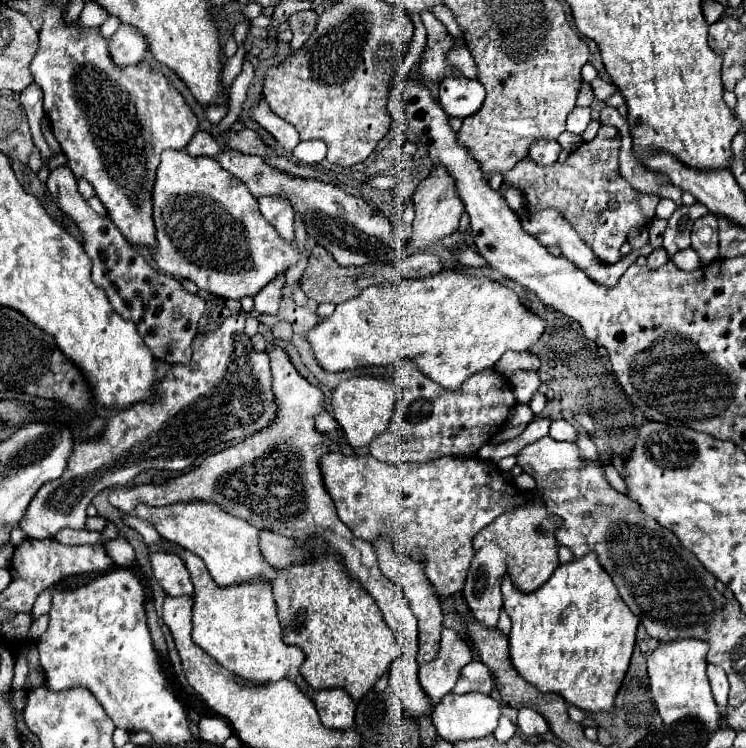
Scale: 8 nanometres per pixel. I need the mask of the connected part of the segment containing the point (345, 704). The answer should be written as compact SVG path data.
M341 688L317 690L313 696L313 702L317 706L323 726L351 728L353 714L355 714L355 702L345 690Z

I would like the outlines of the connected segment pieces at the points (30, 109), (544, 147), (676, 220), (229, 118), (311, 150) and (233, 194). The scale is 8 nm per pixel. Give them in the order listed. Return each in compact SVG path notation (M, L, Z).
M29 84L19 96L21 96L21 104L23 104L23 108L27 112L27 118L29 118L29 126L31 126L35 146L41 150L43 160L47 160L49 158L49 146L47 146L47 142L41 134L41 128L39 128L39 122L45 116L45 112L43 112L43 92L37 84Z
M537 140L529 148L529 158L537 164L547 166L547 164L553 164L557 160L559 152L561 152L561 146L555 140Z
M699 202L691 206L681 206L673 212L673 216L669 218L667 230L665 230L665 240L663 240L663 246L669 252L669 256L673 256L677 250L689 248L689 236L691 236L693 222L705 214L709 214L709 210L707 206Z
M245 57L242 70L236 77L230 88L229 95L229 111L224 119L220 121L212 130L212 134L215 138L229 130L240 115L243 104L247 98L248 87L255 75L255 69L249 60Z
M309 140L309 142L299 142L297 148L293 150L293 156L307 166L317 166L323 162L327 154L327 146L321 140Z
M165 150L161 154L153 186L153 224L157 244L151 250L151 256L161 272L171 274L175 278L193 280L199 290L235 300L255 296L281 272L295 266L303 256L309 256L309 252L317 246L317 242L307 236L305 250L301 252L297 242L281 238L279 232L261 216L257 198L247 190L241 180L223 170L215 158L193 158L185 150Z

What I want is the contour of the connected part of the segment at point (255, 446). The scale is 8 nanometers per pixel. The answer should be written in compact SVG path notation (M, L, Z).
M271 346L267 348L267 354L269 354L269 360L271 360L271 374L273 374L273 382L271 382L271 388L273 388L273 394L275 394L275 404L277 404L277 416L275 420L255 432L253 436L247 436L241 444L235 444L219 454L211 454L207 456L199 466L195 466L193 470L177 476L177 478L171 478L167 480L165 484L145 484L145 486L133 486L133 488L117 488L109 494L109 502L131 514L135 510L137 504L145 504L145 506L165 506L165 504L173 504L173 502L187 502L187 500L209 500L209 502L215 502L219 504L227 514L235 516L235 518L241 518L249 524L253 524L255 528L265 528L265 530L271 530L275 534L281 534L281 536L291 536L291 538L305 538L305 536L311 536L311 534L317 534L321 538L325 538L325 542L329 544L329 550L331 552L337 552L341 554L347 570L351 576L355 576L361 586L375 598L377 606L381 608L383 612L383 618L385 622L393 628L397 640L401 642L401 656L397 660L393 660L389 668L389 688L396 695L401 698L403 702L403 710L405 710L405 716L417 726L417 730L421 732L421 722L415 720L415 718L431 718L433 714L433 708L435 704L431 702L431 698L423 692L421 684L415 682L415 670L413 666L407 666L409 662L415 660L415 654L417 654L417 620L407 604L407 598L403 594L403 590L393 582L389 580L377 566L377 556L371 548L369 542L361 540L361 538L355 538L355 534L351 532L351 528L347 528L347 524L343 524L335 512L335 504L331 500L331 496L325 492L325 484L323 484L323 474L321 474L321 458L323 454L331 452L331 444L333 440L327 438L325 434L317 432L315 428L315 418L325 410L325 396L323 392L309 384L299 372L297 368L293 366L289 354L279 348L279 346Z

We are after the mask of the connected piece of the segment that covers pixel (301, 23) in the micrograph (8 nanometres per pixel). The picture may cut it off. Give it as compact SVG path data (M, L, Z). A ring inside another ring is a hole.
M303 10L289 16L289 28L293 32L293 38L291 38L293 52L299 50L307 42L307 38L313 34L313 30L317 28L317 20L319 16L313 10Z

